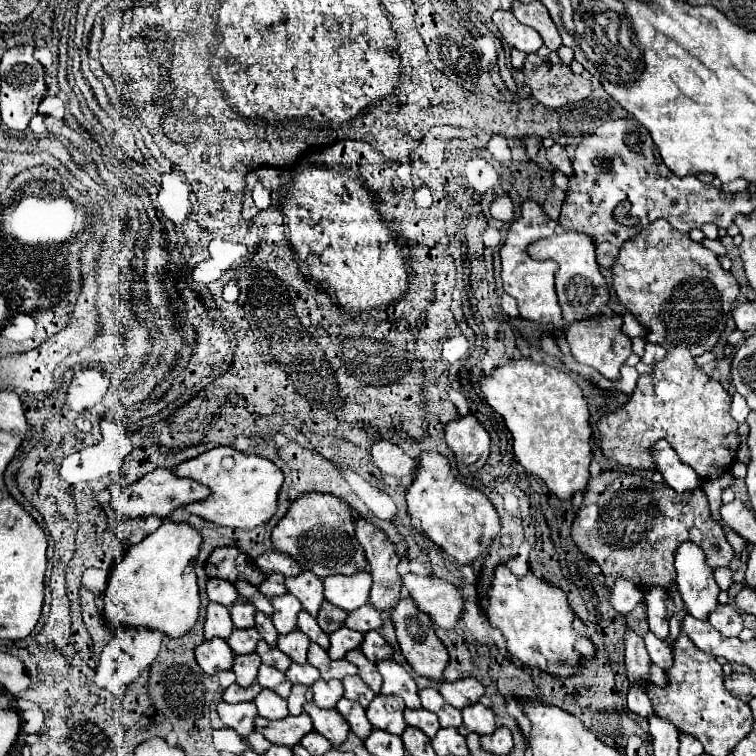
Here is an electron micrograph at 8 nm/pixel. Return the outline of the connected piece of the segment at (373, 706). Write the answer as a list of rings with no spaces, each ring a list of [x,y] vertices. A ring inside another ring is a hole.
[[[377,694],[367,708],[367,718],[373,724],[373,728],[381,728],[391,734],[403,734],[403,730],[407,728],[403,710],[405,704],[401,702],[399,696]]]

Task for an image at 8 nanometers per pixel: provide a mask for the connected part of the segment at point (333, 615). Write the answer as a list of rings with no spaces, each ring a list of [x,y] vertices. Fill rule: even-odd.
[[[323,602],[321,610],[319,610],[319,616],[317,616],[317,622],[319,622],[319,626],[325,634],[333,634],[335,630],[339,630],[343,626],[345,618],[347,618],[345,610],[341,610],[341,608],[337,608],[329,602]]]

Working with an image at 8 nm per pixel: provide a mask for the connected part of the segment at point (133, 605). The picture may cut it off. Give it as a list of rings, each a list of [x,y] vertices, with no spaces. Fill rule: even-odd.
[[[163,522],[153,534],[133,544],[113,568],[103,594],[105,618],[117,626],[161,630],[171,638],[187,634],[199,614],[199,586],[195,558],[201,550],[201,534],[185,522]]]

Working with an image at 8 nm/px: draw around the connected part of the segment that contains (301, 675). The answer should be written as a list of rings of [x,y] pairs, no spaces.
[[[291,664],[289,670],[285,672],[285,676],[289,678],[291,684],[305,684],[305,686],[313,686],[313,682],[317,682],[321,676],[319,676],[319,670],[311,664]]]

